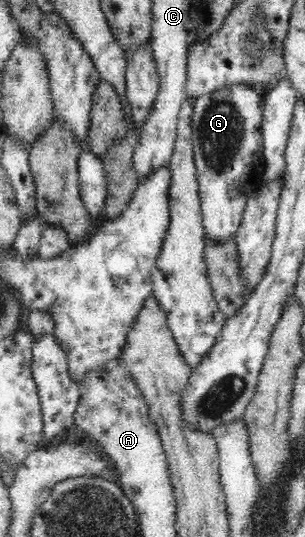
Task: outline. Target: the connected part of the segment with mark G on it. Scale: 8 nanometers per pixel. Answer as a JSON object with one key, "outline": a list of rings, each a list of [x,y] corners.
{"outline":[[[245,84],[224,85],[195,100],[191,114],[192,144],[196,175],[200,182],[200,201],[205,234],[213,242],[235,240],[242,224],[248,198],[258,190],[264,178],[264,155],[261,122],[263,119],[263,95],[257,87]]]}

